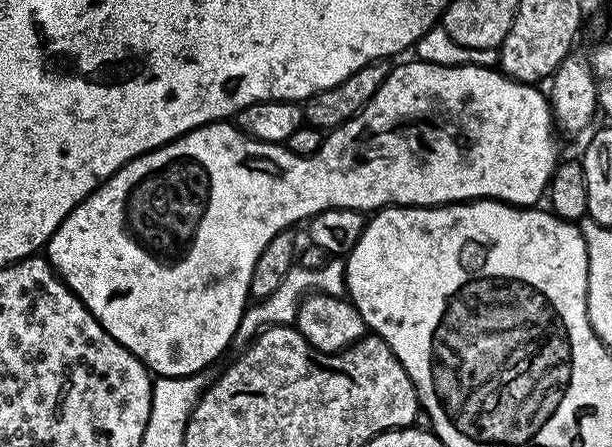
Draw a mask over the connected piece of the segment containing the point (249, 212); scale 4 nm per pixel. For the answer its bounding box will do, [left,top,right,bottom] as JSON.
[44,59,560,377]

